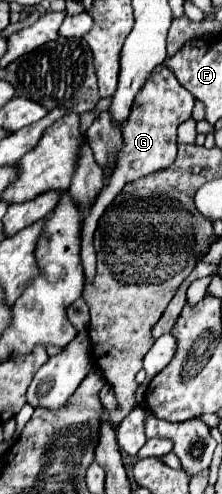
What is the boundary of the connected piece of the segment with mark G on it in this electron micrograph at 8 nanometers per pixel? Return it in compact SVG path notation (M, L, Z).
M159 66L151 72L151 76L145 80L143 88L135 96L131 116L127 120L127 126L123 126L123 148L117 156L117 168L113 176L105 182L103 190L95 198L89 216L83 224L83 244L81 244L81 262L86 281L90 281L95 275L96 252L93 250L93 232L97 228L99 216L105 212L105 208L113 202L113 198L121 192L121 188L137 178L143 178L147 174L153 174L157 170L163 170L175 162L177 156L177 126L191 118L195 98L175 80L173 72L165 66Z

